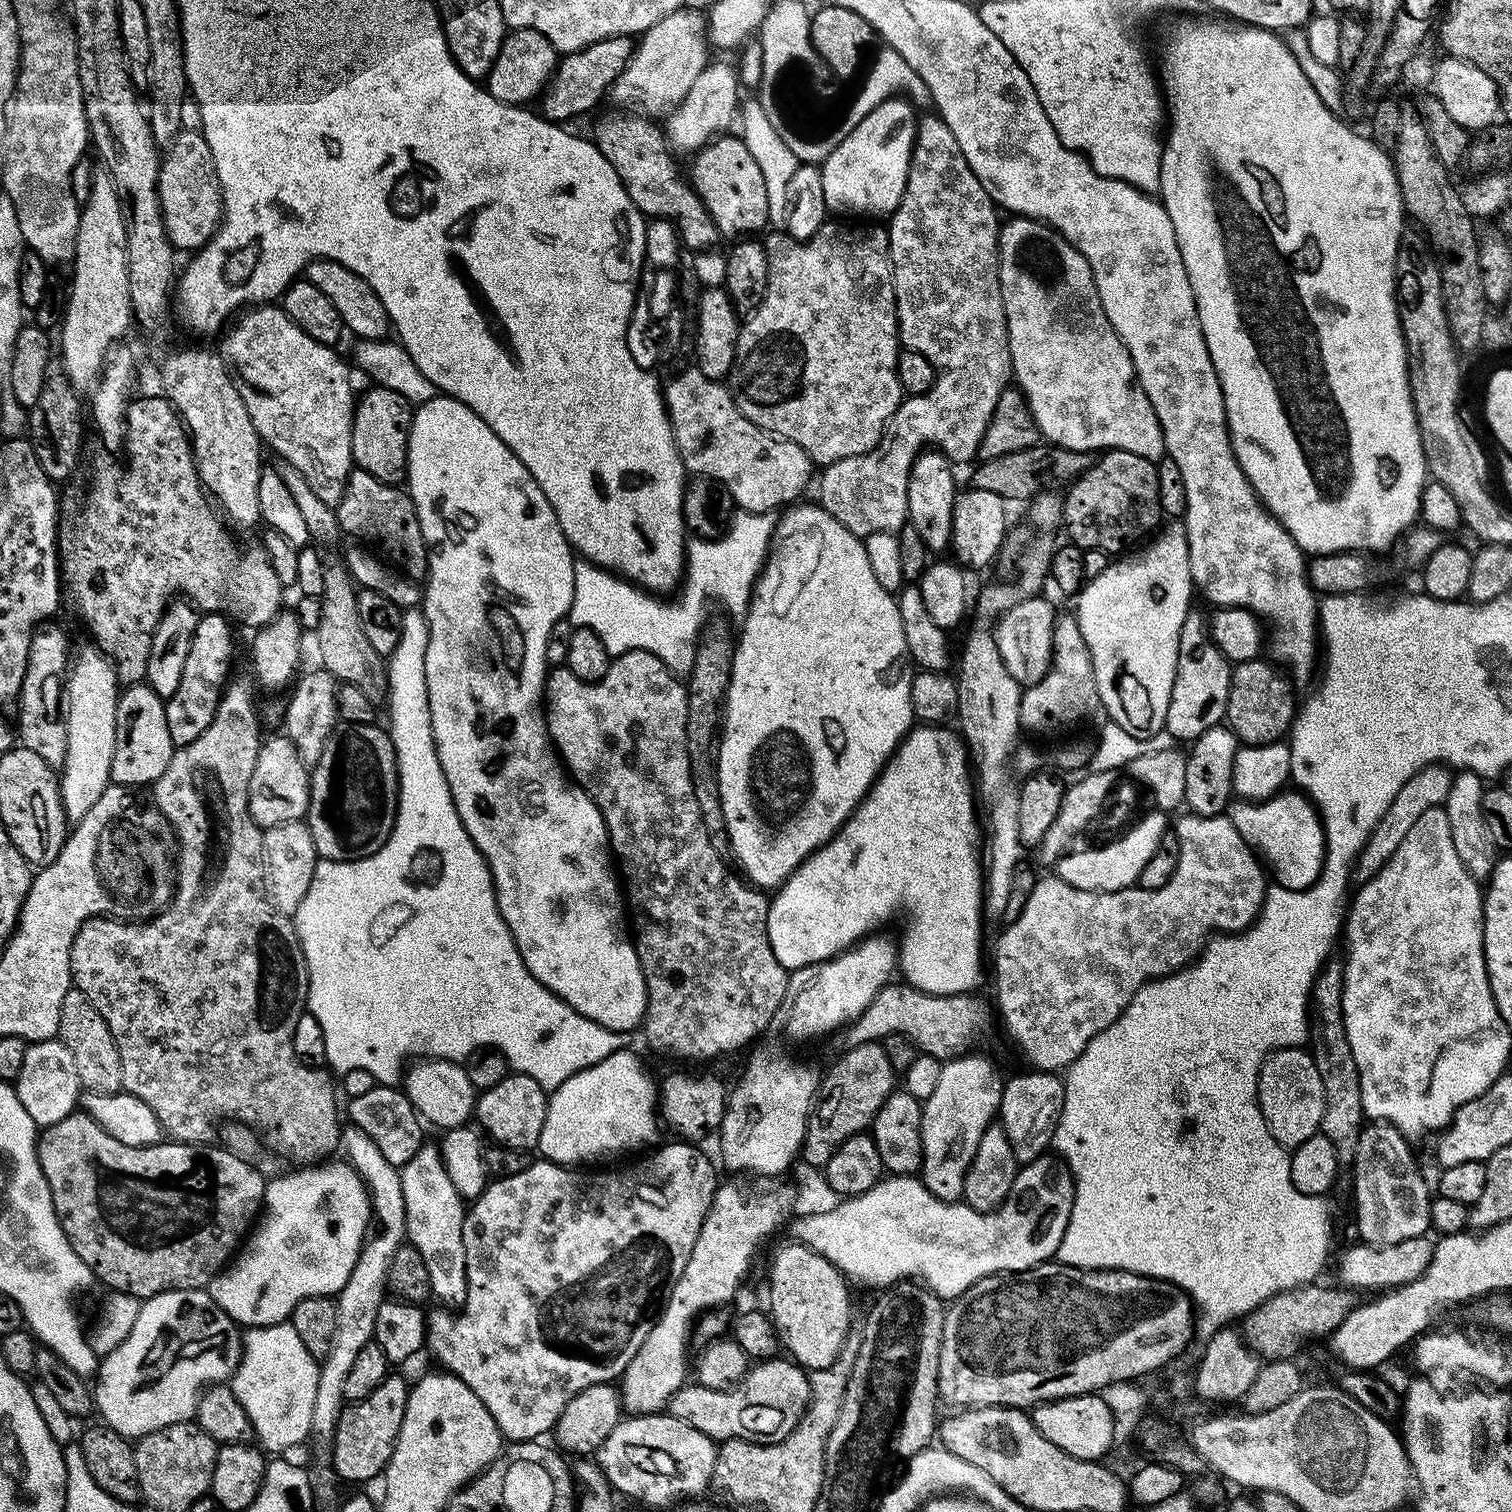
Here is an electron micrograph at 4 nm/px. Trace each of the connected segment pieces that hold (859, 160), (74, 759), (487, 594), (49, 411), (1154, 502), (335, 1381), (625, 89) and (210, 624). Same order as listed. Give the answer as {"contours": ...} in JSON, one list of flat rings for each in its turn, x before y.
{"contours":[[[889,98,876,106,863,118,854,130,847,134,844,141,825,158,820,168,822,174,822,194,828,212,861,212,864,218,887,217,900,205,906,190,908,171,912,161,912,147,916,145,916,126,918,112,907,99]],[[95,646,82,649,77,656,75,653,66,677,68,749,64,767,58,772,64,815,69,821,82,819,90,810,90,806,94,806,94,802,102,798,112,779,110,762,114,758,117,699,115,664]],[[437,394,413,411,408,439,406,491,416,507,424,545,428,547,428,575,422,588,422,613,426,621,426,690,438,762,446,774,458,818,462,818,466,834,470,834,474,846,478,846,488,862,500,913,518,946,518,954,526,970,530,970,530,974,534,974,534,978,538,978,542,986,562,997,571,1008,578,1010,578,1014,590,1018,595,1024,621,1034,629,1034,635,1028,637,1031,644,1022,648,991,636,945,630,935,630,924,626,919,626,896,614,867,608,831,598,806,566,771,548,735,546,708,542,703,548,664,546,642,550,638,554,622,567,617,574,598,574,549,566,534,562,534,554,506,546,502,546,494,542,494,542,486,534,482,530,470,522,466,514,450,510,450,510,446,506,446,506,442,502,442,502,438,498,438,498,434,494,434,494,430,490,430,490,426,486,426,486,422,482,422,482,418,474,414,474,410,470,410,470,406,458,402,452,396]],[[54,358,46,366,46,382,42,382,42,394,36,407,26,416,26,436,34,446,38,466,49,480,61,482,68,480,80,464,80,451,84,448,84,418,86,422,86,404,80,401,81,393,64,373,64,365]],[[1105,451,1092,469,1071,481,1068,490,1062,496,1062,528,1068,531,1067,539,1081,550,1124,554,1161,527,1156,464,1138,454]],[[351,1126,345,1127,340,1133,342,1152,345,1152,347,1163,353,1168,368,1187,368,1196,372,1199,372,1211,375,1219,380,1219,380,1233,365,1243,358,1254,358,1262,342,1290,335,1297,338,1322,334,1326,334,1338,327,1355,320,1364,318,1378,318,1394,314,1394,314,1414,312,1415,311,1443,327,1449,332,1443,338,1418,346,1407,344,1399,345,1383,348,1371,351,1369,362,1346,373,1343,374,1322,378,1322,378,1306,386,1299,388,1287,388,1271,394,1262,396,1252,406,1243,408,1222,406,1220,406,1198,402,1192,400,1169,386,1162,382,1150,374,1146,373,1140,363,1130]],[[685,6,674,14,666,14,639,37,631,59,622,74,612,83,610,100,620,110,635,110,649,118,664,118,690,94,694,78,710,62,710,41,706,31,706,16]],[[204,614,200,617,194,642,190,642,186,667,182,669,182,682,178,682,178,690,174,690,164,705,166,726,170,726,173,745,194,742,194,738,198,738,210,726,220,705,220,693,230,679,228,667,232,664,232,628,227,622,220,614]]]}

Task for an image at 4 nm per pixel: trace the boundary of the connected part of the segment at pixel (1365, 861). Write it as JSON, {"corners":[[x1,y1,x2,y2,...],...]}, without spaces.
{"corners":[[1443,763,1429,764,1427,768,1421,768,1416,772,1414,778,1410,778,1410,782,1406,782,1406,786,1398,790,1398,794,1394,794,1394,802,1390,802,1390,810,1382,814,1378,826,1374,826,1366,846,1360,851,1360,857,1356,859,1354,876,1357,881,1363,882,1374,878,1374,874,1392,857,1394,850,1402,846,1402,838,1406,838,1406,833,1414,827,1414,822,1418,822,1418,818,1426,810,1443,805,1444,800,1450,794,1453,775,1453,769]]}

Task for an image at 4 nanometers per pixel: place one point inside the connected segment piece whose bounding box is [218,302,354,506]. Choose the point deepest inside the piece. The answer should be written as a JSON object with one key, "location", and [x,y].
{"location":[298,394]}

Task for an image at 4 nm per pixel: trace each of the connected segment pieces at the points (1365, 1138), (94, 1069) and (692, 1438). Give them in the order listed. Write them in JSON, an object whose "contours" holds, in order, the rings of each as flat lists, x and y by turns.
{"contours":[[[1387,1122,1365,1123,1358,1138,1358,1150,1350,1165,1352,1171,1352,1192,1356,1195,1356,1228,1360,1231,1359,1239,1365,1244,1375,1244,1385,1248,1406,1238,1418,1238,1429,1231,1433,1197,1428,1196,1428,1184,1412,1157,1409,1141,1401,1135,1393,1124]],[[69,990,66,998,62,998,58,1038,66,1046,66,1050,74,1054,81,1089,98,1094,114,1094,123,1089,122,1058,118,1054,118,1046,110,1034,110,1026,104,1021,102,1014,94,1010,86,994]],[[667,1414,654,1416,629,1415,610,1430,606,1442,598,1446,594,1454,594,1463,606,1474,609,1484,617,1493,629,1496,632,1500,641,1500,652,1508,668,1508,681,1503,685,1498,700,1498,704,1491,709,1491,712,1471,716,1461,717,1445,702,1430,694,1430,686,1422]]]}

